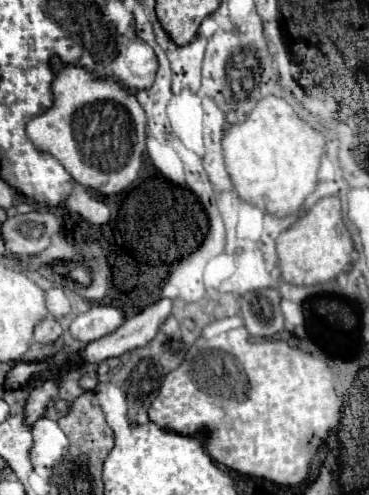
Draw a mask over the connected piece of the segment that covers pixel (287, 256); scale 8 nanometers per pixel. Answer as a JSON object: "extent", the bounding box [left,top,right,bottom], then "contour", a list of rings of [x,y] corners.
{"extent":[277,196,353,286],"contour":[[[335,196],[319,200],[305,216],[277,238],[277,264],[281,278],[293,286],[313,286],[335,280],[351,262],[353,240],[343,224],[341,202]]]}

